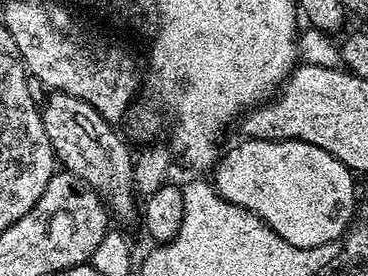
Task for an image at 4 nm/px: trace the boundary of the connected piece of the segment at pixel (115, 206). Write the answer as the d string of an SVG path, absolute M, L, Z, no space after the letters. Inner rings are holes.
M57 92L47 93L46 103L41 103L44 132L48 132L48 140L54 149L55 159L64 165L65 173L74 174L87 182L102 197L106 209L115 219L130 222L139 217L139 203L134 203L134 160L126 142L117 134L115 127L92 104L80 100L76 96L68 96Z

